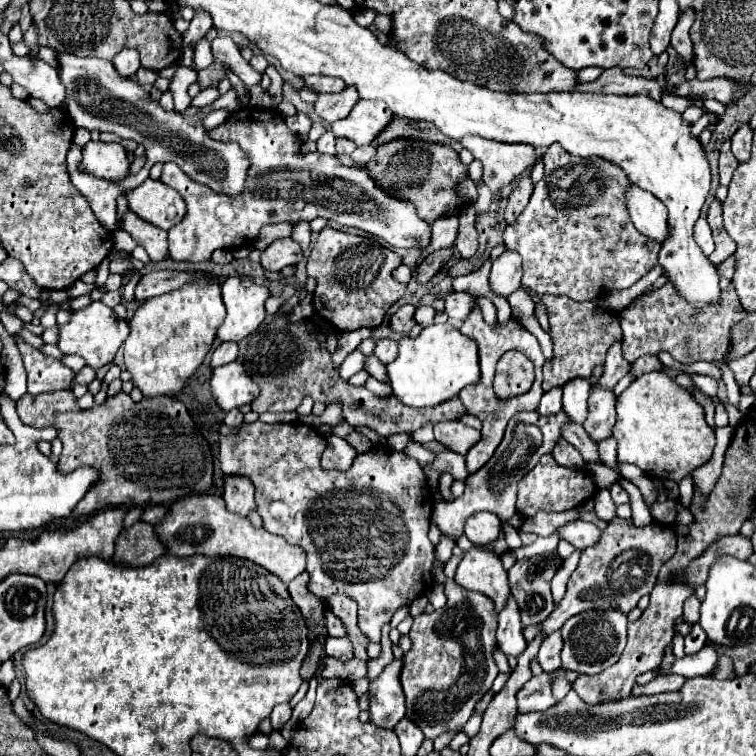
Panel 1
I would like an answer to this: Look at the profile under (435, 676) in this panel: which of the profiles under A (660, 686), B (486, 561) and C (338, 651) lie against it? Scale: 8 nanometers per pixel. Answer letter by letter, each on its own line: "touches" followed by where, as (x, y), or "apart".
A: apart
B: touches (477, 591)
C: apart

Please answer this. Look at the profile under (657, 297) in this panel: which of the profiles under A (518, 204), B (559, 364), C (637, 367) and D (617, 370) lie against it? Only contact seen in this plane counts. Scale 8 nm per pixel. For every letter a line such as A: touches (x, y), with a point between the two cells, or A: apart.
A: apart
B: touches (619, 325)
C: touches (643, 355)
D: touches (623, 352)

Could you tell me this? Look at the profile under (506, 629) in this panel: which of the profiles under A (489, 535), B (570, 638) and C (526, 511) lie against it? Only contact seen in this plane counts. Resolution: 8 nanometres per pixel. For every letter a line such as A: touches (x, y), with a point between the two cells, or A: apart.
A: apart
B: apart
C: apart

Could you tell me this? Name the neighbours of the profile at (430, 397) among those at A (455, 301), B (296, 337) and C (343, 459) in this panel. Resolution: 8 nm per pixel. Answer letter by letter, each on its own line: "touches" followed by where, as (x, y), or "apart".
A: touches (451, 321)
B: touches (421, 408)
C: apart

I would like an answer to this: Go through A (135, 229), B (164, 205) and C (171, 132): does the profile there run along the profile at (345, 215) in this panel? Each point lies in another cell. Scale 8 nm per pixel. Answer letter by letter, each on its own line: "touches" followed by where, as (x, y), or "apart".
A: touches (167, 243)
B: touches (180, 197)
C: touches (208, 185)

